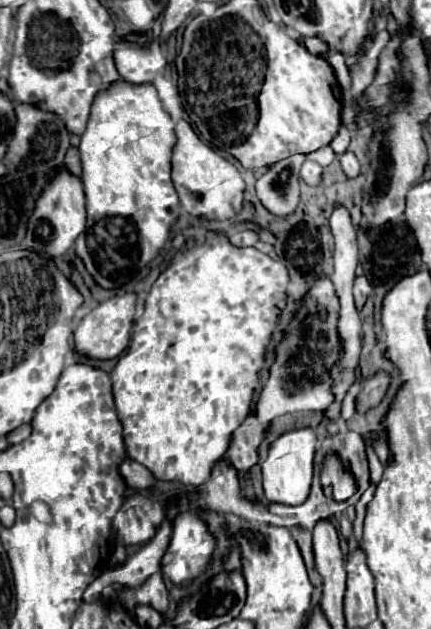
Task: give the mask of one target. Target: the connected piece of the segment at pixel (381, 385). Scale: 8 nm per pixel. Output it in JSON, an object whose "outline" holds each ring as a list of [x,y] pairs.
{"outline":[[[377,373],[373,379],[367,379],[355,397],[357,413],[365,413],[365,411],[377,407],[381,403],[381,399],[385,397],[385,391],[387,391],[387,375],[385,373]]]}

